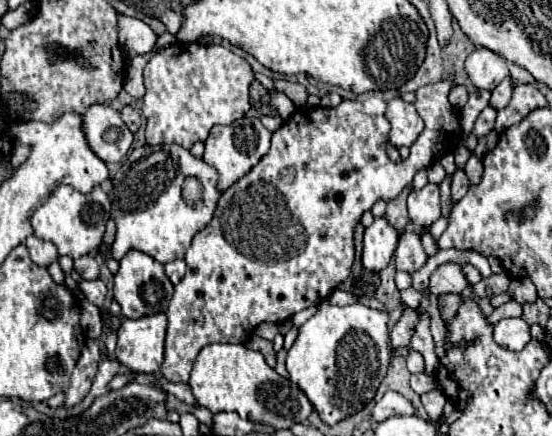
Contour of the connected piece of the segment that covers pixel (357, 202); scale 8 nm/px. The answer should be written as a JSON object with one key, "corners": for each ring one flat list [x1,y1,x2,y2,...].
{"corners":[[447,78,447,80,441,80,437,84,429,84,429,86,423,86,415,92,417,96,417,102,415,102,415,108,417,112,421,114,423,122,425,122,425,128,423,132,419,134,419,138,413,142,411,146,411,156,403,162,391,162,387,152,385,152,385,146,387,146,390,124,384,115,369,116,363,112,363,104,357,102,357,100,343,100,339,106,335,108,323,108,323,106,317,106,317,108,297,108,289,120,283,122,283,126,279,130,273,132,271,136,271,148,269,152,257,162,257,166,251,168,251,172,247,176,243,176,239,182,235,182,227,192,221,194,219,202,217,202,217,210,215,210,215,216,213,220,201,230,195,234,187,254,185,254,185,262,187,262,187,274,185,278,175,286,175,294,169,302,169,310,167,310,167,338,165,338,165,360,161,364,161,374,165,376,165,380,169,382,187,382,189,380,189,372,193,368,193,362,197,358,197,354,201,352,201,348,209,346,209,344,215,344,215,342,231,342,231,344,243,344,247,342,247,338,255,332,255,328,263,322,273,322,273,324,281,324,285,320,289,320,295,312,301,312,309,306,319,306,323,300,327,300,327,296,351,274,351,268,353,268,353,262,355,262,355,246,353,246,353,230,355,230,355,224,361,220,363,212,365,210,371,210,371,206,377,202,377,200,393,200,405,186,411,184,413,176,417,170,421,168,427,168,431,166,435,160,441,158,441,154,447,152,447,146,457,146,457,140,461,138,461,124,459,124,459,116,453,112,453,108,449,106,449,90,455,86,453,78]]}

